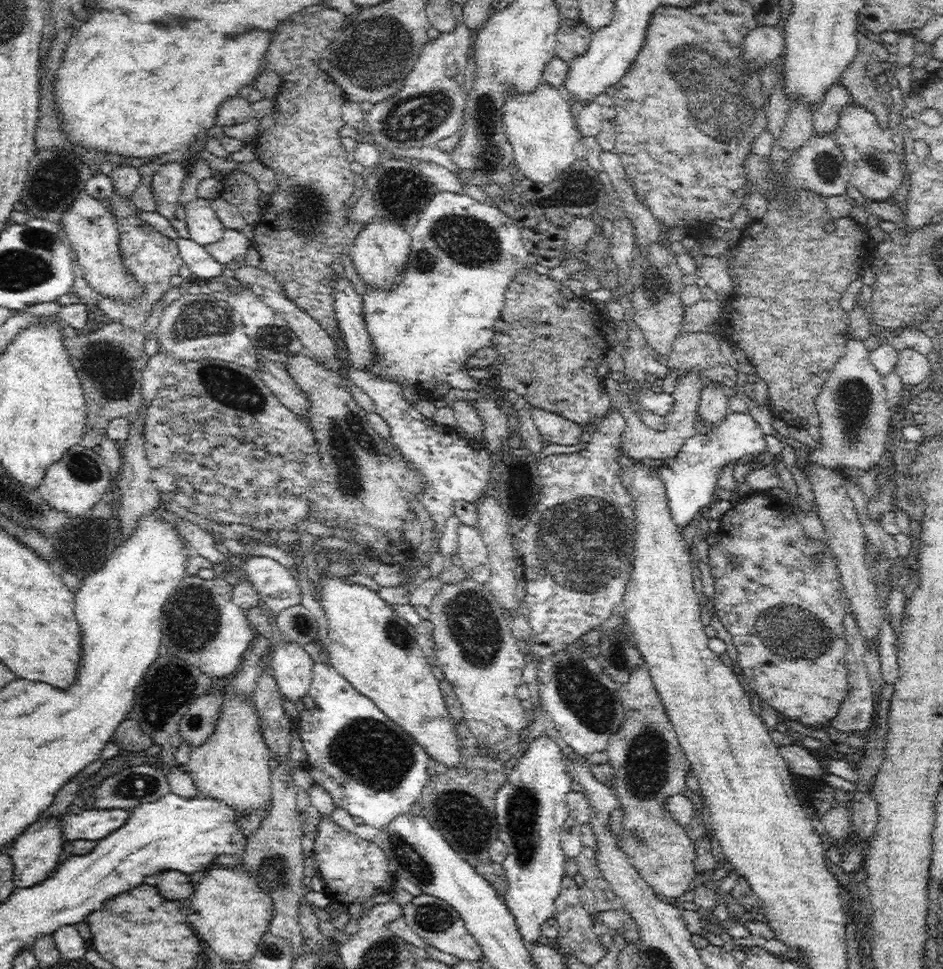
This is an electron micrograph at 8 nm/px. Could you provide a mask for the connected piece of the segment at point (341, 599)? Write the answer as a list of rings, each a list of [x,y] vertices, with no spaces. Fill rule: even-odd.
[[[321,575],[321,586],[322,586],[322,600],[319,604],[322,606],[325,612],[326,620],[328,621],[328,642],[327,652],[329,654],[329,662],[331,665],[340,673],[352,686],[364,696],[371,698],[376,706],[384,712],[388,718],[392,719],[398,726],[400,726],[408,735],[414,738],[416,743],[420,744],[421,747],[424,747],[424,751],[428,753],[433,762],[440,761],[440,763],[454,768],[458,761],[460,760],[461,748],[459,743],[459,738],[456,735],[456,723],[452,720],[450,716],[448,707],[446,706],[443,694],[439,688],[439,682],[436,678],[436,675],[433,673],[433,665],[427,661],[425,658],[424,651],[421,649],[419,642],[417,641],[415,631],[415,626],[410,625],[404,618],[401,618],[395,611],[392,609],[392,603],[385,600],[383,596],[379,596],[378,592],[366,588],[366,586],[360,586],[360,584],[350,584],[344,577],[326,577],[326,575]]]

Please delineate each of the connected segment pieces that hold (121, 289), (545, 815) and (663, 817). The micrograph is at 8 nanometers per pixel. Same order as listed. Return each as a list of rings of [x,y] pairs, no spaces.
[[[82,189],[62,216],[60,226],[75,253],[78,272],[86,279],[90,288],[120,303],[135,301],[141,295],[143,288],[139,282],[133,280],[120,257],[117,220],[101,200],[92,198]]]
[[[548,736],[534,738],[532,742],[524,744],[523,754],[515,766],[507,771],[506,783],[496,791],[495,809],[497,826],[499,827],[498,839],[506,845],[507,856],[502,863],[505,870],[508,887],[503,897],[514,915],[518,931],[524,946],[528,951],[538,944],[543,925],[553,917],[555,902],[561,890],[561,880],[564,875],[566,854],[561,845],[563,824],[569,816],[566,802],[566,793],[570,792],[573,780],[569,777],[568,757],[554,741]]]
[[[645,665],[632,670],[628,682],[620,685],[620,692],[625,719],[622,728],[610,737],[605,750],[614,771],[609,785],[624,813],[619,832],[621,849],[641,877],[659,896],[669,901],[688,891],[690,882],[697,875],[694,842],[684,831],[684,826],[664,809],[666,798],[685,793],[690,761],[680,746]]]

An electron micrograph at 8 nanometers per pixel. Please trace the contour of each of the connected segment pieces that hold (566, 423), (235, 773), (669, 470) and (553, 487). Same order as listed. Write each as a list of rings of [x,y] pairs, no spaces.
[[[532,407],[530,414],[545,443],[570,446],[578,445],[580,442],[580,435],[583,433],[584,427],[577,422],[538,407]]]
[[[231,687],[224,688],[222,712],[216,722],[216,729],[212,736],[204,744],[195,746],[189,753],[189,760],[184,769],[191,776],[200,795],[225,802],[228,806],[235,808],[238,812],[251,813],[258,808],[271,806],[271,770],[268,762],[272,757],[271,750],[265,743],[262,735],[262,728],[259,725],[259,718],[256,714],[253,701],[238,698],[231,690]]]
[[[729,410],[713,431],[697,432],[688,438],[676,457],[664,459],[664,464],[662,464],[662,459],[658,459],[660,464],[650,468],[653,468],[652,472],[658,472],[664,482],[668,507],[676,526],[682,530],[709,508],[713,503],[717,474],[725,465],[736,463],[749,454],[758,456],[766,450],[763,428],[755,417],[749,412],[739,413]]]
[[[614,406],[598,422],[600,428],[590,431],[588,446],[572,454],[552,454],[538,462],[541,496],[530,522],[516,535],[519,540],[519,561],[522,579],[526,582],[526,597],[522,604],[522,617],[532,631],[528,665],[536,666],[546,655],[561,651],[568,643],[598,629],[613,613],[620,612],[630,581],[636,532],[634,499],[622,484],[622,466],[618,457],[623,455],[621,434],[625,429],[623,414]]]

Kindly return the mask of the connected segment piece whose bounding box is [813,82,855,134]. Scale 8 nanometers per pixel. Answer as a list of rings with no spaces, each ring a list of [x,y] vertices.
[[[836,82],[825,92],[824,100],[813,112],[813,123],[817,134],[833,134],[838,126],[842,110],[854,106],[854,100],[844,85]]]

